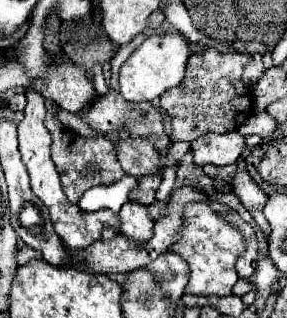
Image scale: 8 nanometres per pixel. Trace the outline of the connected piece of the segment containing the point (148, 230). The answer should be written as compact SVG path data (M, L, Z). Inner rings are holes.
M140 202L124 204L120 210L120 220L122 220L122 234L136 240L136 242L146 242L152 236L152 226L154 220L148 212L148 208Z

